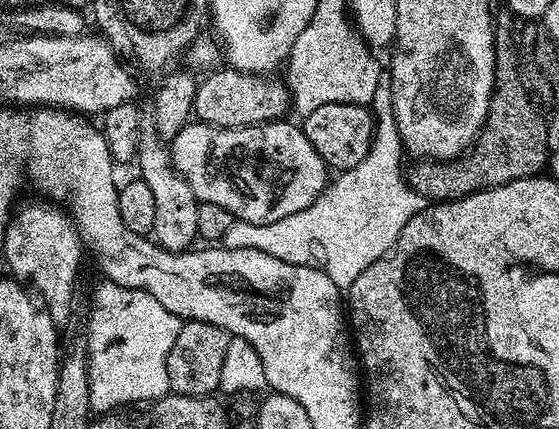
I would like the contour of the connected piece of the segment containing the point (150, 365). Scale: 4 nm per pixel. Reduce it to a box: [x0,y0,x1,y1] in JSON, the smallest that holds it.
[83,281,182,413]

